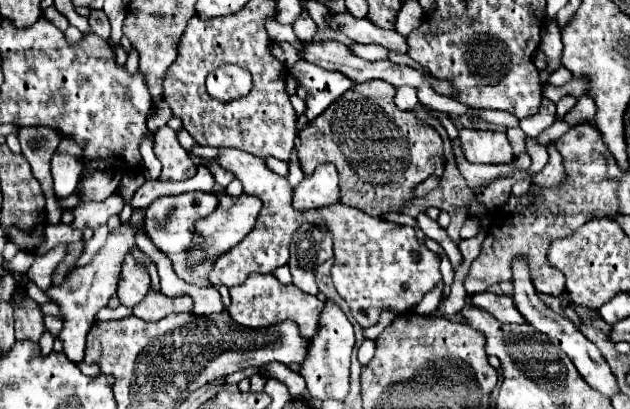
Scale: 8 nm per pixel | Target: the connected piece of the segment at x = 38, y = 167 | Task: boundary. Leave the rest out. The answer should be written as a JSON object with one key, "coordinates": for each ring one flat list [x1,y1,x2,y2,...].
{"coordinates":[[19,128,17,138,23,148,23,156,31,164,33,174,47,174,47,182,41,182,43,194,47,202,57,202,53,194,53,178,51,178,51,156,61,140,61,136,47,128]]}

